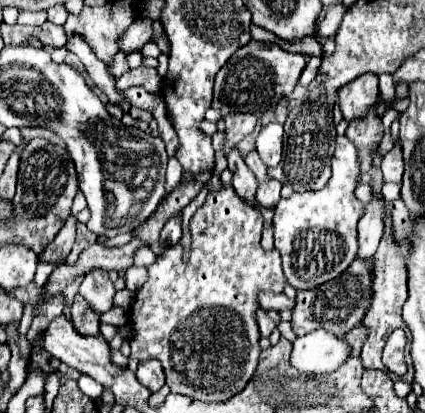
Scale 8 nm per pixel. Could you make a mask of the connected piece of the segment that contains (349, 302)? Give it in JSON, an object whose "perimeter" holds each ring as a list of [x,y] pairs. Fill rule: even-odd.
{"perimeter":[[[354,260],[352,266],[338,278],[334,278],[318,288],[298,292],[296,304],[292,308],[292,320],[290,320],[296,336],[304,336],[316,328],[324,328],[324,330],[332,332],[334,336],[342,338],[348,330],[358,326],[362,322],[366,310],[370,308],[370,300],[372,300],[372,290],[370,290],[372,282],[370,280],[372,280],[370,262]],[[362,276],[368,278],[368,284],[362,284]]]}

